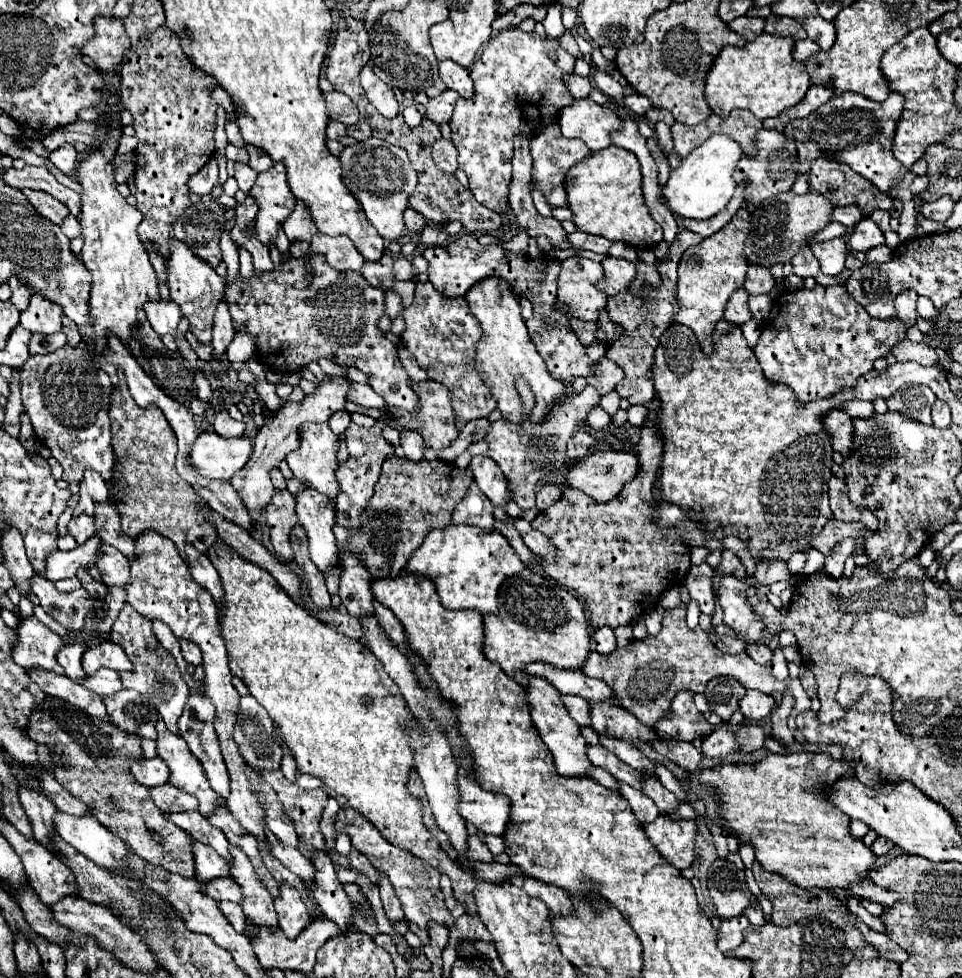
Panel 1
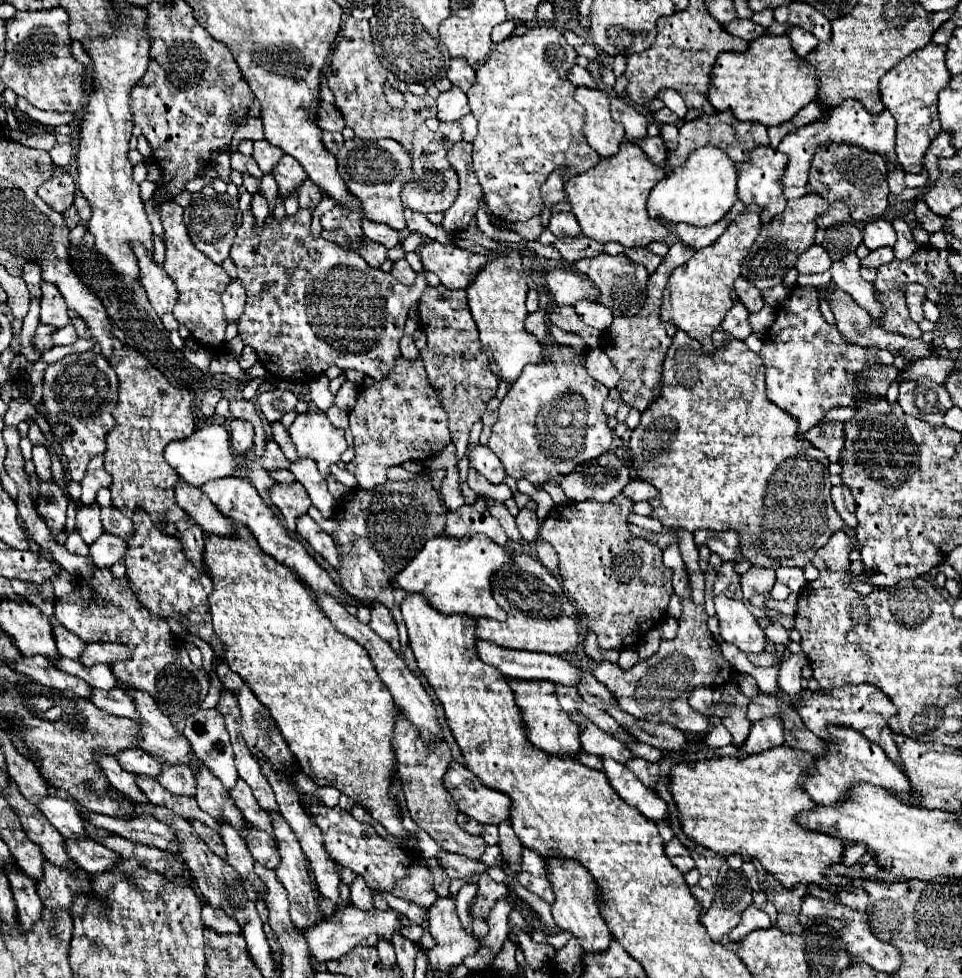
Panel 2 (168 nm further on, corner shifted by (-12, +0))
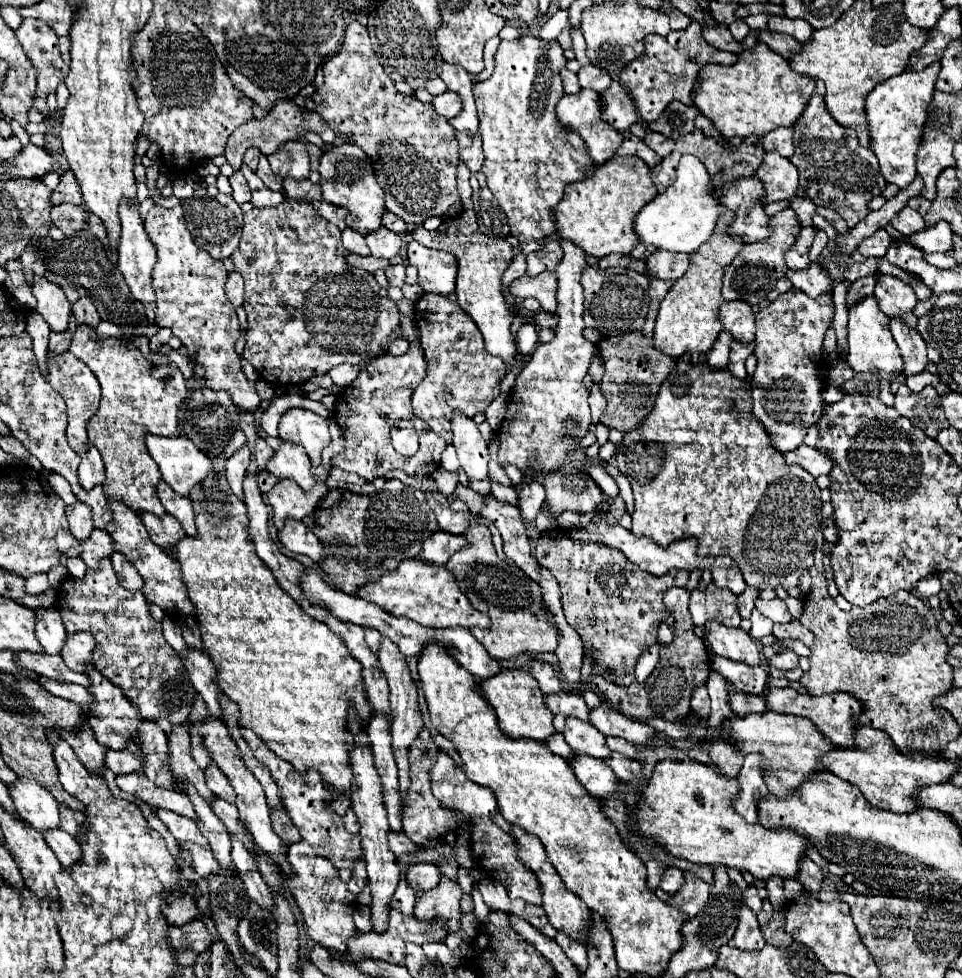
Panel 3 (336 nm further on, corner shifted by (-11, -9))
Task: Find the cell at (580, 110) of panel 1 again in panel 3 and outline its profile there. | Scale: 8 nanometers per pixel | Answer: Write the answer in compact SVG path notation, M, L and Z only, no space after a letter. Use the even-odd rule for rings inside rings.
M580 90L578 94L564 94L556 106L556 114L562 124L578 130L578 134L584 138L584 142L590 150L590 158L596 162L596 166L608 162L608 158L612 158L616 154L618 146L622 144L622 134L618 130L614 130L608 122L602 120L600 94L594 90Z

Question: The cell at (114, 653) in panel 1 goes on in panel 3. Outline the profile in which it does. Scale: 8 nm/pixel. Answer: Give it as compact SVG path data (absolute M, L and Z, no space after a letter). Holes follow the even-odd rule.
M78 632L74 636L66 638L66 644L62 648L62 660L66 666L74 672L86 672L86 664L92 662L92 650L96 648L96 640L88 632Z

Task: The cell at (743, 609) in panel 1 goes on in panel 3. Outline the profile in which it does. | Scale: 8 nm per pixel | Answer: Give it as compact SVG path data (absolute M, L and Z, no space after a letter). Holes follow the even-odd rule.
M710 622L708 624L708 642L710 642L714 654L724 656L728 660L746 662L750 666L758 666L762 662L758 642L742 628L728 628L724 624Z

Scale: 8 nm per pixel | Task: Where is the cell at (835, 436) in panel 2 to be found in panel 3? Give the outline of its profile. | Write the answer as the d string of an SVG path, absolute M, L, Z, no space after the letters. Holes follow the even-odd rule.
M802 444L800 448L784 454L784 458L788 464L800 464L812 476L830 474L832 470L832 458L828 458L828 454L820 454L820 450L816 450L814 446Z

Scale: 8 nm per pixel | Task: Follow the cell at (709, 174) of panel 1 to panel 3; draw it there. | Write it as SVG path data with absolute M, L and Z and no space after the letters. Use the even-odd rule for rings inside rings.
M682 156L676 182L638 212L634 220L634 230L646 246L656 246L672 252L696 252L712 236L722 208L724 206L716 198L710 184L710 174L700 158Z

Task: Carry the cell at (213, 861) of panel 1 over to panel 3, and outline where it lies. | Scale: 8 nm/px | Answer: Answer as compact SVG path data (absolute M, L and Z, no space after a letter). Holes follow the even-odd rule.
M158 810L156 816L168 826L168 830L174 834L174 838L178 842L194 842L194 844L206 844L204 836L200 834L198 826L194 820L188 820L184 816L178 816L174 812L166 812L166 810Z

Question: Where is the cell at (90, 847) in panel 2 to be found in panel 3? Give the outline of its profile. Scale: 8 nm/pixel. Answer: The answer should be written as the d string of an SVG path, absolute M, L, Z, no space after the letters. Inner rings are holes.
M50 830L44 834L44 838L64 868L72 868L76 862L80 862L80 858L82 858L80 842L76 838L72 838L68 832Z

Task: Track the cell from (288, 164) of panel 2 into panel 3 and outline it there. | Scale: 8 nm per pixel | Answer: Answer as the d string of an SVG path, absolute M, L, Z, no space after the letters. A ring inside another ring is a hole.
M286 142L268 156L272 172L280 178L308 178L310 160L302 142Z

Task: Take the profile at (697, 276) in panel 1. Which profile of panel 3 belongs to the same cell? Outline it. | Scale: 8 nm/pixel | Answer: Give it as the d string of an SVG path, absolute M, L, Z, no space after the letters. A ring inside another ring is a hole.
M712 234L712 238L692 254L690 266L682 278L674 282L666 298L660 304L660 312L654 326L654 346L666 356L678 358L684 352L700 354L708 352L720 334L722 326L716 318L716 310L722 304L722 278L724 270L740 254L744 242L732 234Z

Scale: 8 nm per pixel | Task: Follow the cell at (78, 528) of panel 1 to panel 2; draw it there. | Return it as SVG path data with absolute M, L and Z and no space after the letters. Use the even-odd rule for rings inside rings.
M93 503L93 505L81 505L81 507L79 507L75 531L77 531L77 533L83 537L83 541L87 541L87 543L97 541L97 537L103 533L97 503Z

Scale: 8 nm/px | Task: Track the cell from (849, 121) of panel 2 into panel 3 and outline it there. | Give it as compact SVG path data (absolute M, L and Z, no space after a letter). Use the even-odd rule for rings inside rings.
M766 152L762 166L758 168L758 178L764 182L766 196L764 202L774 200L790 200L796 194L800 174L790 160L782 158L776 152Z

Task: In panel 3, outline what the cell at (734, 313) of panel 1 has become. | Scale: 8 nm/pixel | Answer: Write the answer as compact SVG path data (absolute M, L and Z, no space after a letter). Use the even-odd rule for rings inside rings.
M722 330L712 346L712 350L708 352L708 364L714 368L724 368L730 360L730 350L732 350L732 334L728 334L726 330Z

